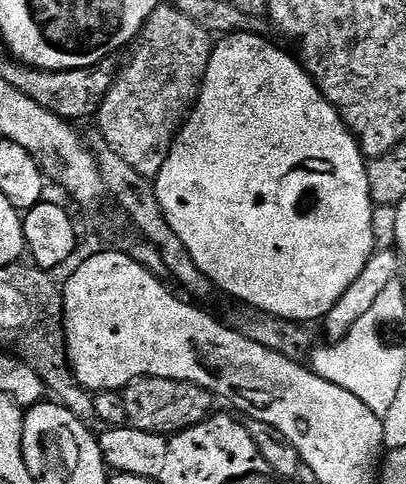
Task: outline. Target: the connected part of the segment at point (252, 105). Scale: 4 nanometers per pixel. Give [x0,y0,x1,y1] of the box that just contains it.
[154,32,376,322]

